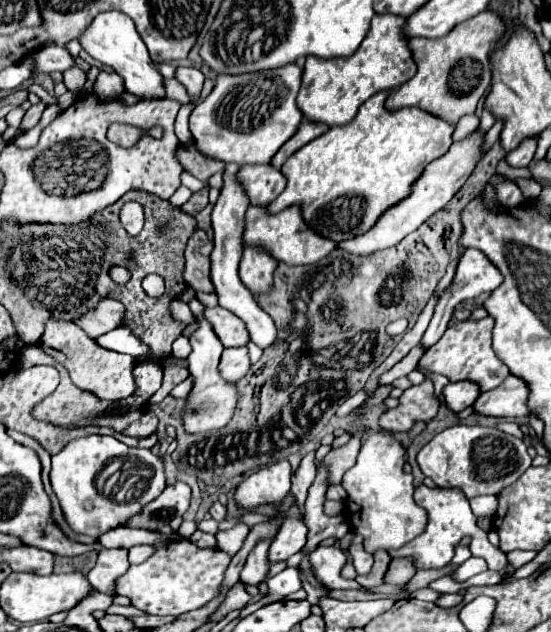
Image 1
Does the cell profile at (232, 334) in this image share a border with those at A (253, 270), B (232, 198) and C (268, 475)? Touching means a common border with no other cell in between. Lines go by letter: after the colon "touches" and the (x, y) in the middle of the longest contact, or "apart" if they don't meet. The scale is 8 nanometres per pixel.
A: apart
B: touches (238, 318)
C: apart

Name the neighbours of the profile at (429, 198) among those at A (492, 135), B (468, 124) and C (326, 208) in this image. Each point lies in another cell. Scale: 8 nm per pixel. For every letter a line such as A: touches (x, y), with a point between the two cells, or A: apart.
A: touches (481, 145)
B: touches (466, 137)
C: touches (399, 200)

